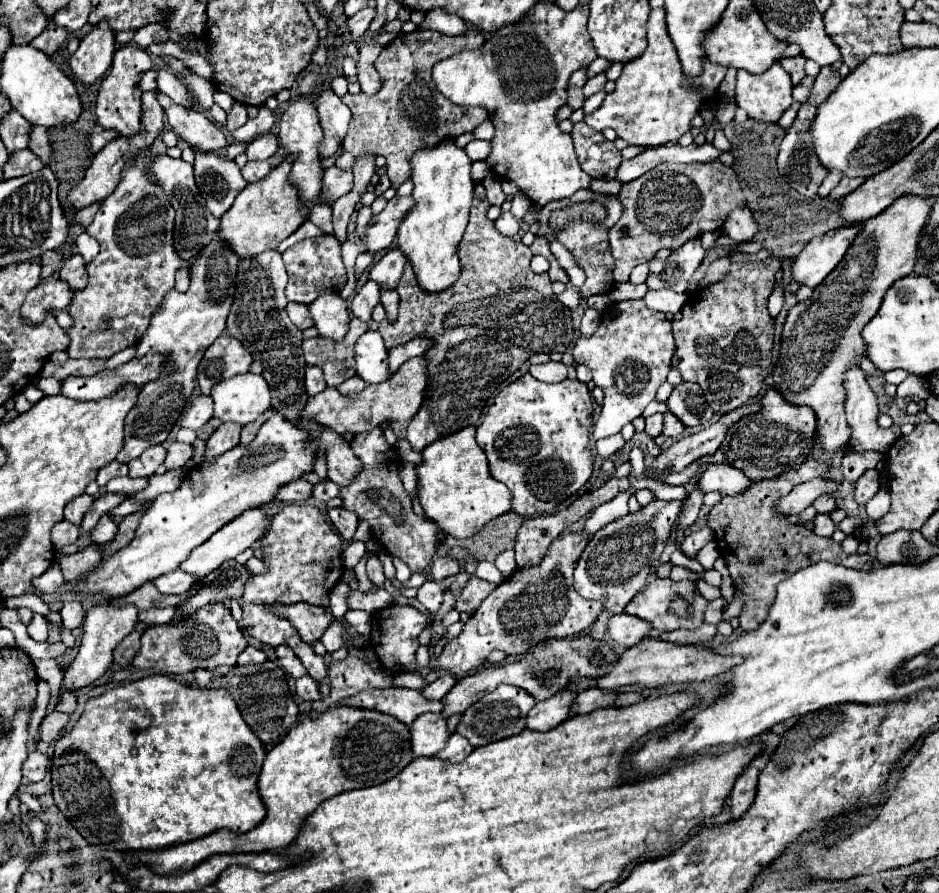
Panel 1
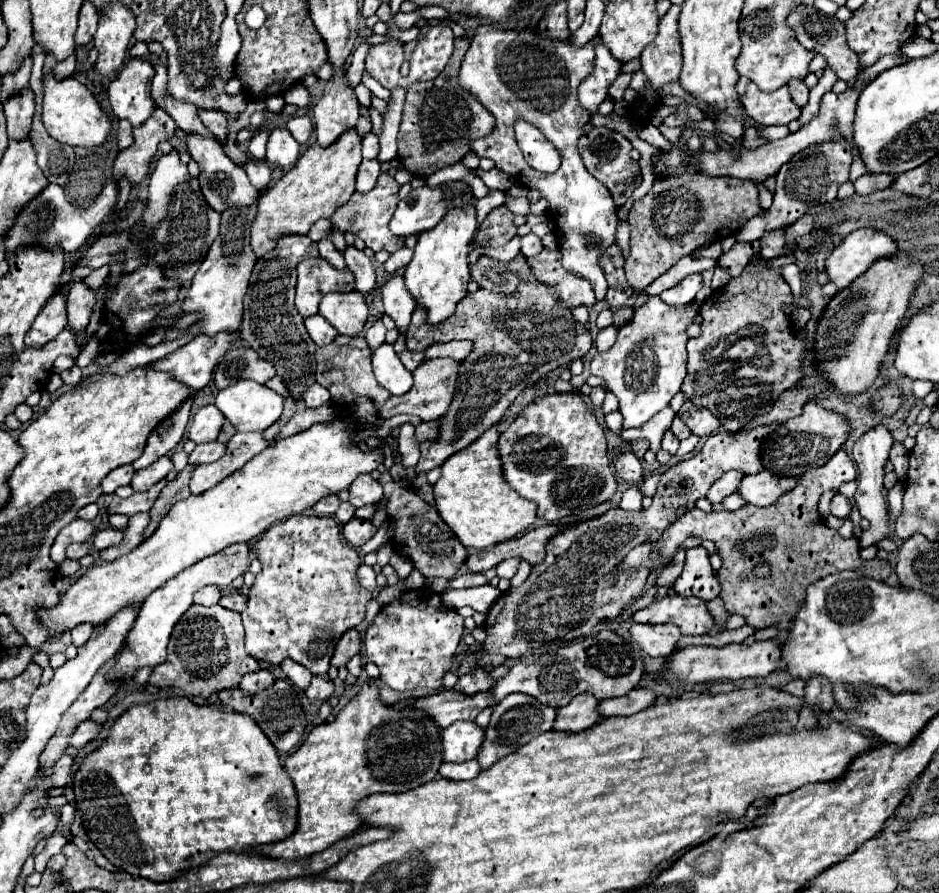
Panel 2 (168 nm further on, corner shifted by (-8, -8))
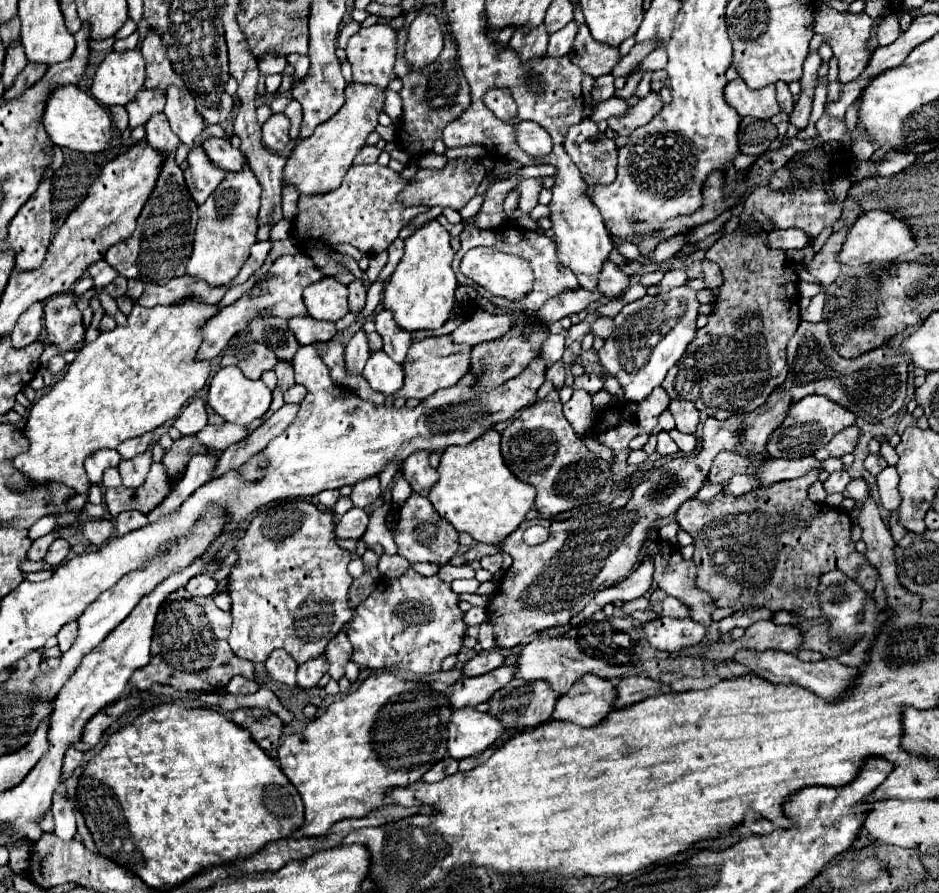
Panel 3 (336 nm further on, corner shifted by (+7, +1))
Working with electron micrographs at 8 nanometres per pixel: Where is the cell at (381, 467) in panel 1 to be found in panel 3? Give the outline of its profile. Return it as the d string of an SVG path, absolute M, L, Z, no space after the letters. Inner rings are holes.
M412 493L412 497L402 505L400 521L398 521L398 527L394 529L394 541L398 545L398 553L412 563L428 561L428 563L446 565L460 547L458 531L436 513L428 497L422 497L418 493Z

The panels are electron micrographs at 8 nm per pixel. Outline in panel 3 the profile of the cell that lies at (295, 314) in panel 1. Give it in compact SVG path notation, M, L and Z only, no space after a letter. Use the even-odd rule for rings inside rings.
M292 317L288 321L288 327L296 335L296 341L300 345L312 345L318 341L328 341L336 335L334 321L316 321L312 317Z

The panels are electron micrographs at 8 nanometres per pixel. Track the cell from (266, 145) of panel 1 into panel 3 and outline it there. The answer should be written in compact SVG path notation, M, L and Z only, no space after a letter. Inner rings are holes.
M276 113L276 115L272 115L272 117L262 125L262 141L264 141L264 145L266 145L270 151L278 153L278 151L282 151L282 149L288 145L288 141L290 141L288 131L290 131L290 121L288 121L288 117L286 117L284 113Z

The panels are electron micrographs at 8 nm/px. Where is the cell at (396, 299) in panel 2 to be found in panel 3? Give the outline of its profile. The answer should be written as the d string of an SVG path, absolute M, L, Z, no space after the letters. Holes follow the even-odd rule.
M382 309L376 317L374 317L374 325L376 325L376 333L382 335L384 339L384 351L386 355L390 355L396 363L404 363L404 357L408 353L408 347L412 343L412 335L406 333L404 329L400 329L394 319L392 313Z

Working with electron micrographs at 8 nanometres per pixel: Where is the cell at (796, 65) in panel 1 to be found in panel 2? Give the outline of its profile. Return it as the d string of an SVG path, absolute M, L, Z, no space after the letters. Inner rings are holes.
M791 80L789 82L789 90L791 90L791 96L793 96L797 106L805 106L807 104L807 100L809 100L809 88L805 86L803 80Z

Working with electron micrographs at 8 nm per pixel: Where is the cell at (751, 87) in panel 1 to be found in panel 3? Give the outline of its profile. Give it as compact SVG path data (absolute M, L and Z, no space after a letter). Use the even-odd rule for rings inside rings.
M736 79L726 85L724 97L726 103L732 105L742 117L750 115L756 119L770 119L780 113L774 85L762 89L750 89L742 79Z

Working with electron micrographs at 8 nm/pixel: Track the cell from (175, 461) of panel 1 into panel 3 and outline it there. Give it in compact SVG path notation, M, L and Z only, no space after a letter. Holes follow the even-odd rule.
M224 423L224 425L206 425L200 433L196 433L196 437L210 449L210 451L222 451L224 447L242 441L244 437L248 437L252 431L248 431L248 427L240 427L240 425L232 425L232 423Z

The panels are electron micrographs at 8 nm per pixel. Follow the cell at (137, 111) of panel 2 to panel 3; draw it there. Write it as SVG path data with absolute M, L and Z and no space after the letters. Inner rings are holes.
M140 49L110 51L94 75L92 95L106 107L128 105L144 85L144 75Z

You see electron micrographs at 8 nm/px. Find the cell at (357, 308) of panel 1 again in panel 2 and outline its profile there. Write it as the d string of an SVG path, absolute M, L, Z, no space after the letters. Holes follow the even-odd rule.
M377 318L377 320L365 330L365 340L367 340L367 344L369 344L371 350L375 350L377 346L381 346L381 344L385 342L385 332L387 332L387 328L383 326L381 318Z

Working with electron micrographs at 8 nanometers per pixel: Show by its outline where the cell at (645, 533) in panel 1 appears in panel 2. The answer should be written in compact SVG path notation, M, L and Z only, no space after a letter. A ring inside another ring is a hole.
M837 450L837 454L825 466L809 470L805 476L799 478L793 490L783 494L771 506L757 508L745 504L735 512L713 510L709 514L691 508L687 514L683 514L671 526L667 526L667 532L663 532L663 538L659 538L659 542L645 542L641 546L635 546L623 558L623 562L605 578L605 582L615 584L615 578L623 570L639 568L643 562L651 562L651 568L659 570L663 560L669 560L687 536L699 536L703 540L711 540L717 546L719 556L723 558L723 568L717 570L717 578L723 588L721 598L725 602L725 608L733 614L741 614L747 620L747 624L755 630L771 626L779 628L777 632L783 640L787 636L787 628L791 626L795 612L799 610L799 604L803 604L805 588L811 582L817 582L819 578L841 570L855 570L863 576L883 582L891 574L891 564L883 558L875 558L871 562L861 560L857 538L841 538L837 530L825 526L825 520L817 512L819 496L825 490L837 490L853 478L857 478L855 464L849 460L845 450ZM653 550L659 552L655 560L651 558ZM761 560L767 560L771 564L771 576L767 578L755 578L751 574L753 564Z

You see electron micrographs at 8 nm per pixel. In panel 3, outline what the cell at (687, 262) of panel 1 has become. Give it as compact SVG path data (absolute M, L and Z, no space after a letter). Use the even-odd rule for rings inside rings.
M682 269L668 271L668 273L664 275L664 279L662 279L658 285L654 285L654 287L648 289L648 295L660 295L660 293L666 293L666 291L670 291L670 289L674 289L674 287L686 285L686 281L688 281L686 271L682 271Z

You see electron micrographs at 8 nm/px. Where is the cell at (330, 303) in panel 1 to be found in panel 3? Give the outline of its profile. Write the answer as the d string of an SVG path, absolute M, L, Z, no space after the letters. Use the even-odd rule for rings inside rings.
M322 277L304 289L308 315L324 321L338 321L348 313L348 287L334 277Z

